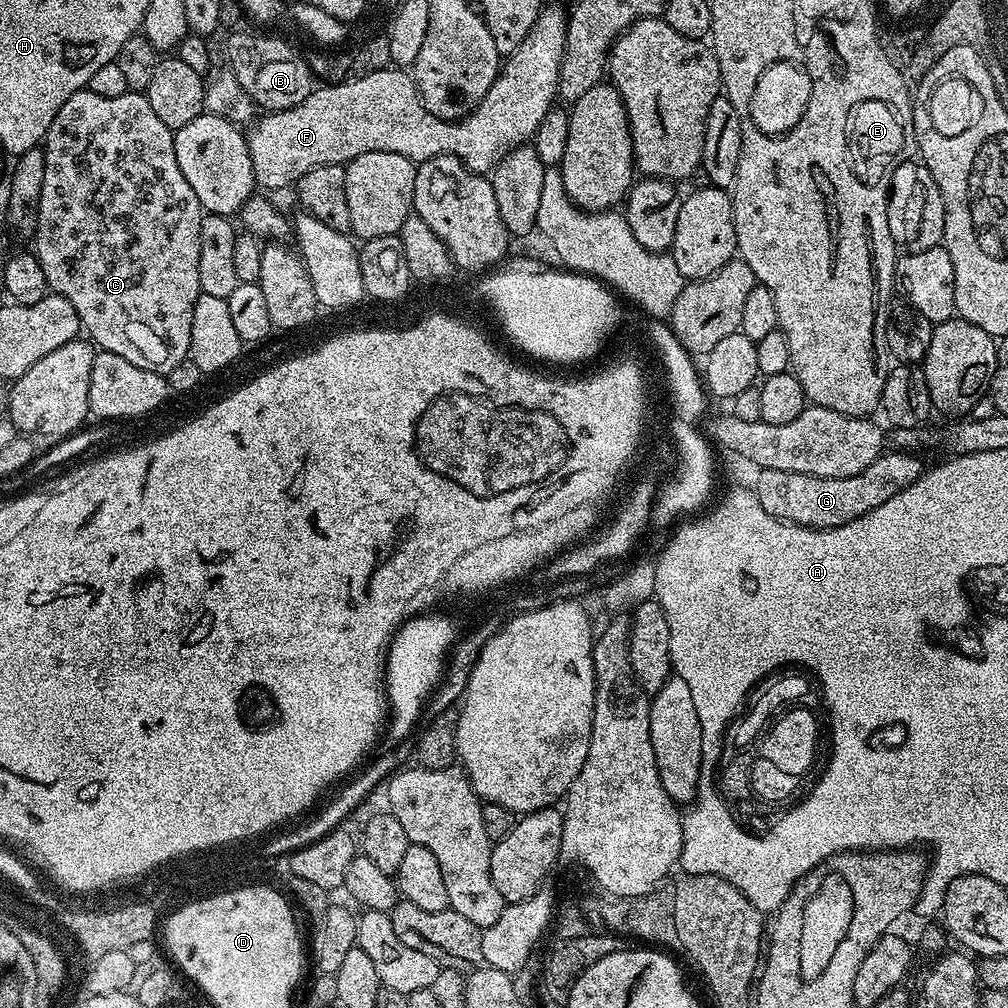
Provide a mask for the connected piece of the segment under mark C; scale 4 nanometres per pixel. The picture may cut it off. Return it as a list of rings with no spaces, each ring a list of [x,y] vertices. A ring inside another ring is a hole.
[[[85,90],[66,98],[62,110],[58,110],[58,114],[54,114],[54,122],[50,122],[50,130],[44,135],[42,147],[45,170],[42,174],[42,194],[38,198],[34,255],[42,266],[42,274],[46,274],[49,289],[74,306],[87,339],[97,349],[118,354],[118,358],[126,358],[126,362],[142,366],[142,370],[161,374],[174,370],[178,362],[189,359],[190,322],[194,322],[194,302],[198,302],[201,293],[198,282],[198,234],[202,209],[198,194],[190,190],[190,182],[186,182],[182,170],[178,170],[173,129],[168,128],[158,114],[154,114],[147,95],[130,90],[118,98],[102,98],[102,94]]]

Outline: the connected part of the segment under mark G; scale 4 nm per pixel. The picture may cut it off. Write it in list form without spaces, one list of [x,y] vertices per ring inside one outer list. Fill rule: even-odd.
[[[903,450],[885,451],[862,474],[854,474],[850,478],[818,478],[810,474],[790,474],[790,470],[759,469],[755,474],[754,491],[758,502],[762,502],[762,510],[779,520],[789,520],[791,524],[801,524],[803,528],[837,528],[859,516],[865,516],[871,508],[882,506],[886,498],[894,498],[906,486],[920,477],[921,457]]]

